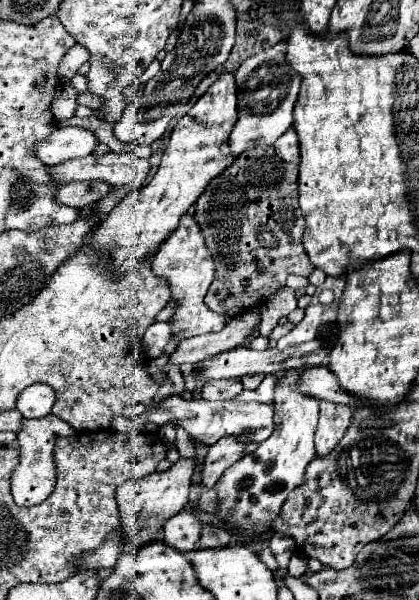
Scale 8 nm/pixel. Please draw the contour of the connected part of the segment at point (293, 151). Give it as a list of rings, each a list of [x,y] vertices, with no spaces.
[[[290,127],[286,131],[286,135],[282,135],[276,143],[274,143],[274,149],[278,151],[278,155],[288,161],[288,163],[298,163],[300,161],[300,147],[298,147],[298,135],[296,135],[296,129]]]

